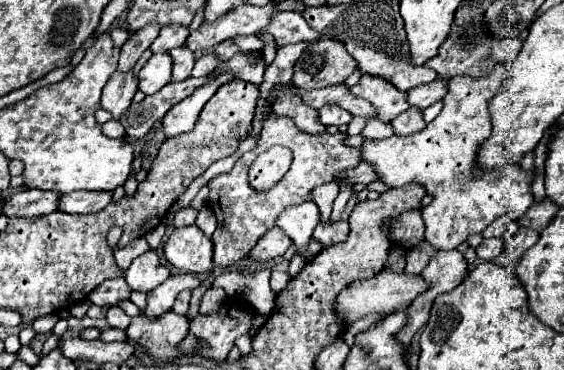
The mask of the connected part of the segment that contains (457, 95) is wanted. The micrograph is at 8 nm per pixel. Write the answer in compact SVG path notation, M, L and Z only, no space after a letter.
M497 64L485 78L473 80L469 76L455 76L449 80L443 98L441 114L427 124L419 134L391 136L385 140L363 140L359 152L361 162L375 168L379 182L389 188L405 186L409 182L423 184L433 202L422 209L425 240L437 250L453 250L471 234L481 234L495 218L517 212L519 216L533 204L531 182L535 172L523 172L519 164L507 164L501 170L487 172L487 176L471 176L479 144L491 134L491 118L487 100L509 78L509 64Z

